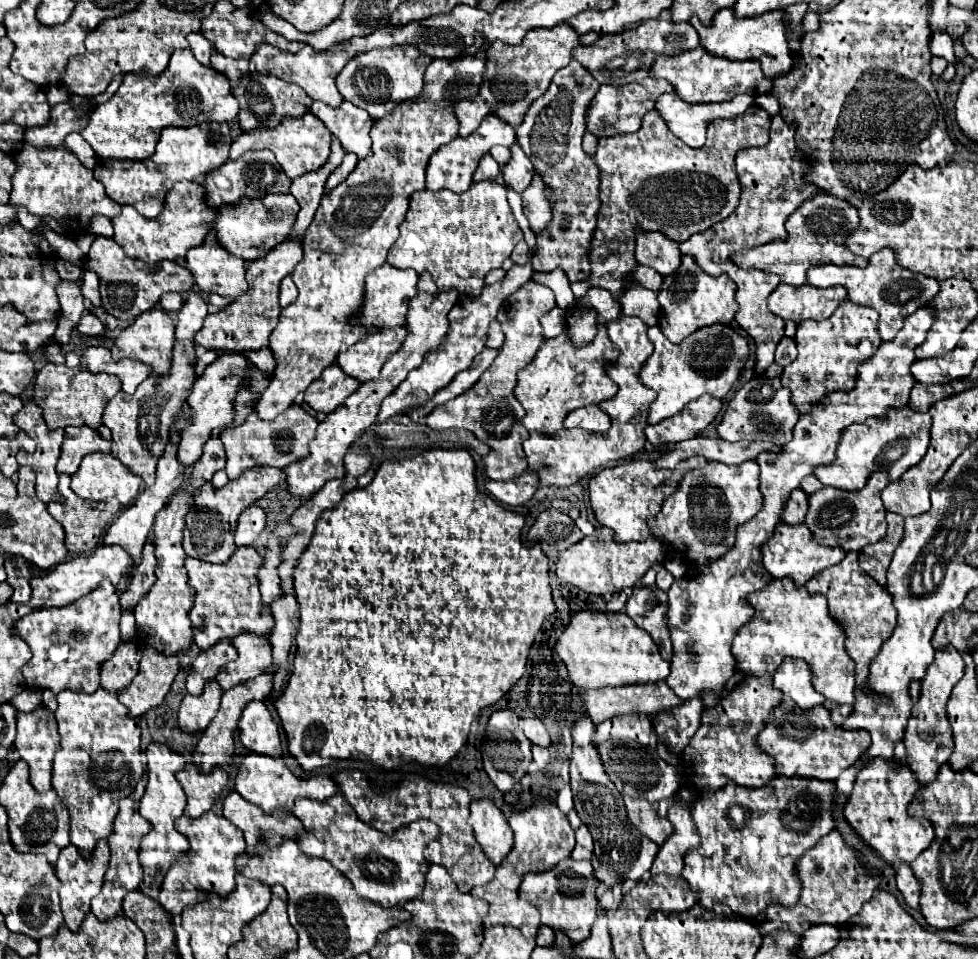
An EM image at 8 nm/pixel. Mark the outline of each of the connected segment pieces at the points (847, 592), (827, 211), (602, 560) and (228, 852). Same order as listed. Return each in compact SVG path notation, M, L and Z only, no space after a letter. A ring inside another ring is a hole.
M848 553L838 565L814 575L806 583L806 589L808 593L820 593L828 599L832 619L836 619L836 623L844 629L846 653L856 663L856 683L864 683L864 679L868 679L868 663L872 661L872 655L880 651L880 643L884 643L896 627L896 609L892 605L892 597L858 567L856 553Z
M828 193L816 195L816 199L804 203L796 209L786 223L788 239L772 241L760 247L740 249L730 255L730 259L742 269L760 269L782 277L782 283L802 285L808 267L812 265L852 265L854 255L844 247L844 239L858 227L858 211L848 205L844 199L838 199Z
M596 527L596 531L590 537L584 537L582 541L578 541L576 545L568 547L564 553L558 555L556 575L584 593L604 595L616 593L624 587L634 587L636 583L640 583L640 579L650 567L662 565L664 559L666 559L664 545L656 537L648 537L642 543L636 541L616 543L612 539L612 531L608 531L606 527Z
M212 811L204 813L198 819L188 819L186 815L182 815L176 821L176 829L188 839L190 853L188 863L184 863L184 867L172 867L172 871L168 871L164 879L164 887L160 887L158 901L172 915L180 915L186 907L194 907L196 903L206 901L212 893L218 897L226 897L236 887L234 861L240 853L246 851L242 831L236 825L228 823L228 819Z

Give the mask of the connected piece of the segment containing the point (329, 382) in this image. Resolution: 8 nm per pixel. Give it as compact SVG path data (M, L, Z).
M330 365L316 383L310 383L310 387L304 391L304 403L310 405L314 411L320 413L332 413L338 409L348 395L356 391L360 383L356 379L344 375L336 365Z

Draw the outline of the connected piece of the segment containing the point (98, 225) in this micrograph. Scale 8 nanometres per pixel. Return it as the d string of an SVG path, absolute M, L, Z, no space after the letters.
M96 215L88 227L88 232L94 235L102 235L105 237L112 237L114 234L111 221L103 216Z

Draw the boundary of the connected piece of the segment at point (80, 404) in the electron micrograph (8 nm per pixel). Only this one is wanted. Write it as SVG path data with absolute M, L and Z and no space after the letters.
M46 363L36 373L32 399L44 411L44 421L50 429L68 427L68 425L88 425L98 429L102 425L102 411L106 403L120 391L120 381L116 375L108 373L88 373L84 369L68 369L64 365Z

